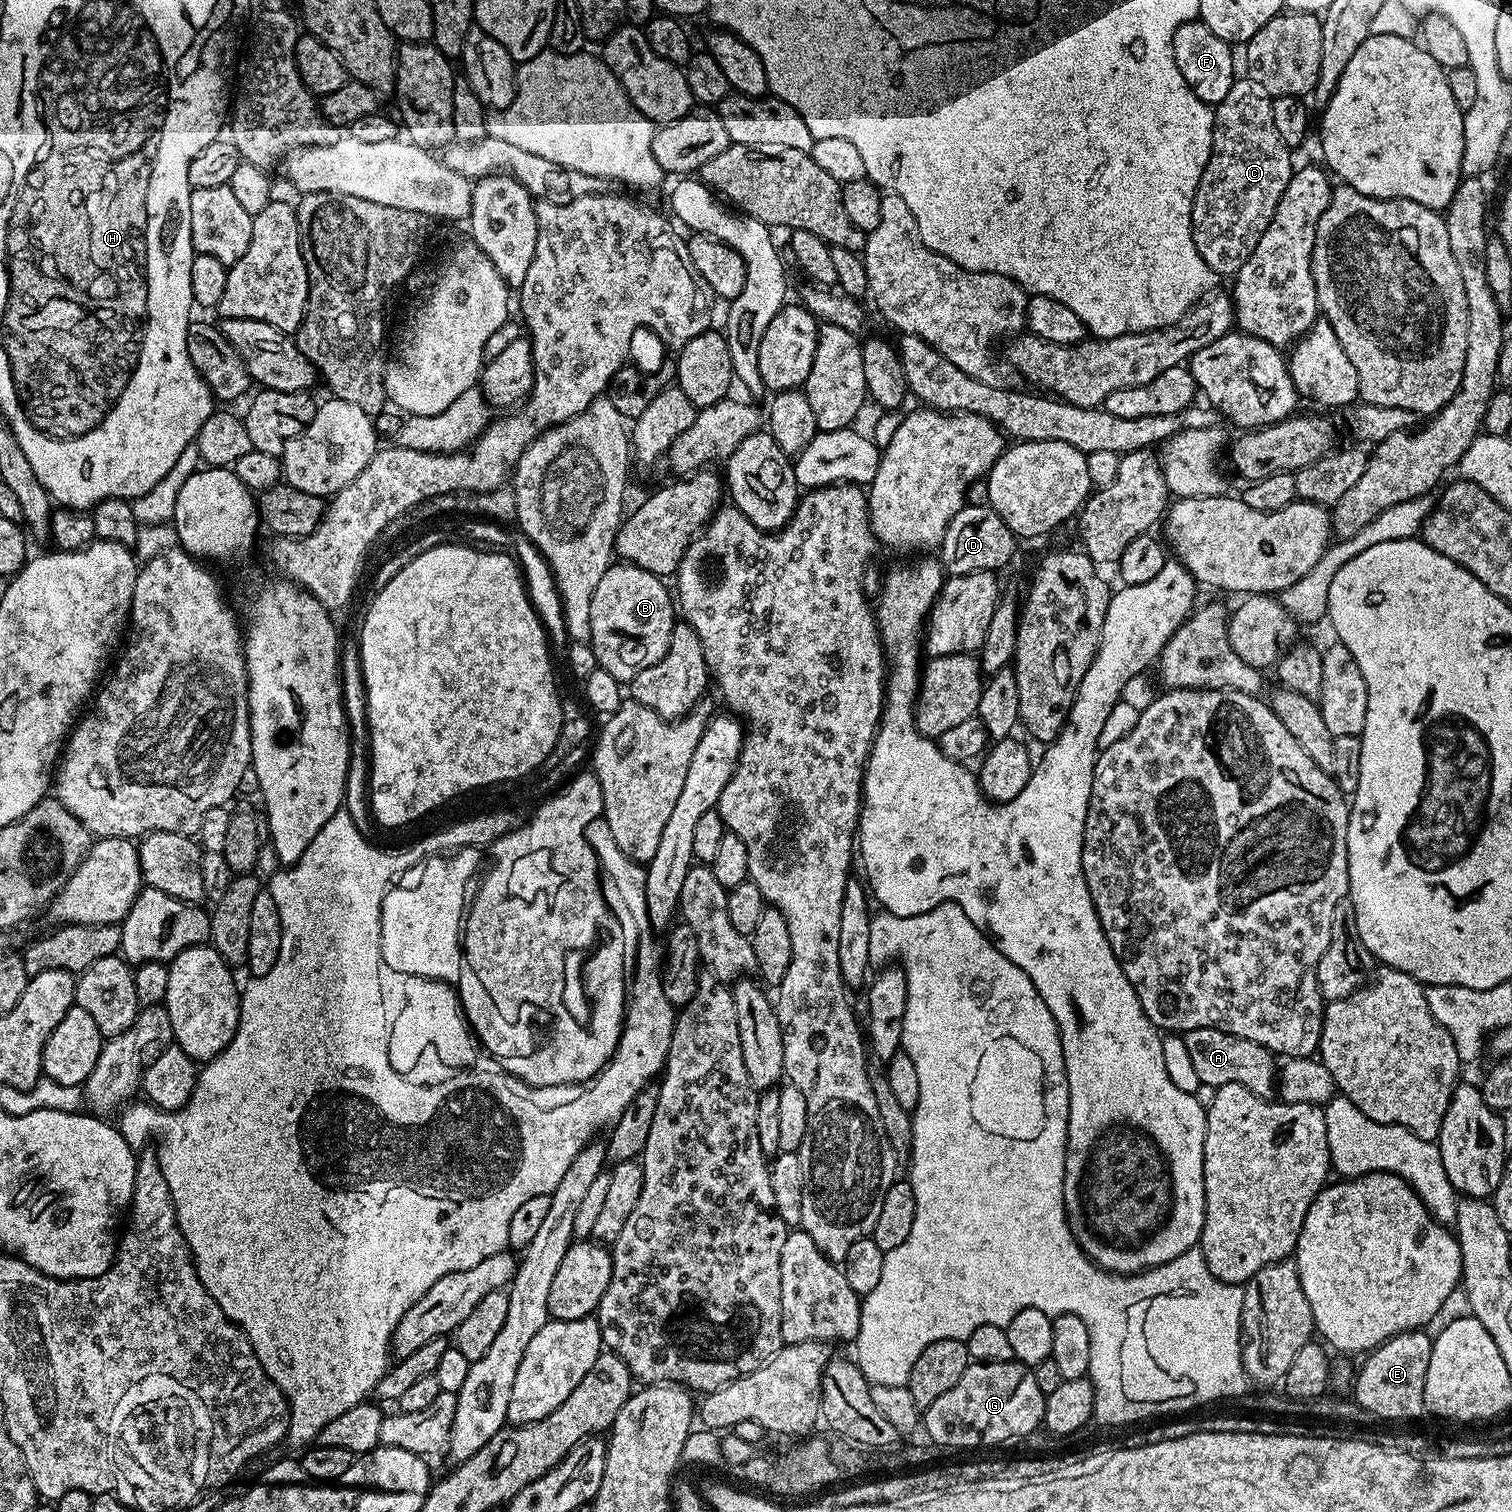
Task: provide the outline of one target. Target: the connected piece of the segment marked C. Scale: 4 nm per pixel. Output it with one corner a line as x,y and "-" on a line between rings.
1237,78
1230,86
1230,94
1226,94
1226,98
1222,98
1222,102
1214,108
1210,158
1194,194
1192,237
1206,266
1210,266
1210,270
1214,270
1220,278
1235,277
1242,262
1250,258
1254,246
1258,246
1258,238
1262,238
1266,226
1270,226
1270,218
1274,218
1274,210
1278,210
1278,198
1282,198
1282,190
1286,190
1286,182
1290,182
1294,171
1293,153
1284,145
1282,138
1278,138
1278,130
1274,127
1273,99
1259,82

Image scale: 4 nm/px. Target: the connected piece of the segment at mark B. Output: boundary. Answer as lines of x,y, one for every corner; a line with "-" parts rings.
613,562
594,589
594,598
590,598
590,643
597,665
610,670
622,682
630,682
668,652
674,623
674,596
669,585
667,588
664,584
667,583
650,574
650,570

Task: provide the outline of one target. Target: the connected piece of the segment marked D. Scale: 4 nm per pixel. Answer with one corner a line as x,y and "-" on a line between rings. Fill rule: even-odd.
965,503
958,514
946,526
944,536
938,545
938,559
948,576
961,576
975,572
996,572
1012,560
1016,552
1018,538
1002,522
1000,515
987,503
-
940,552
940,553
939,553

